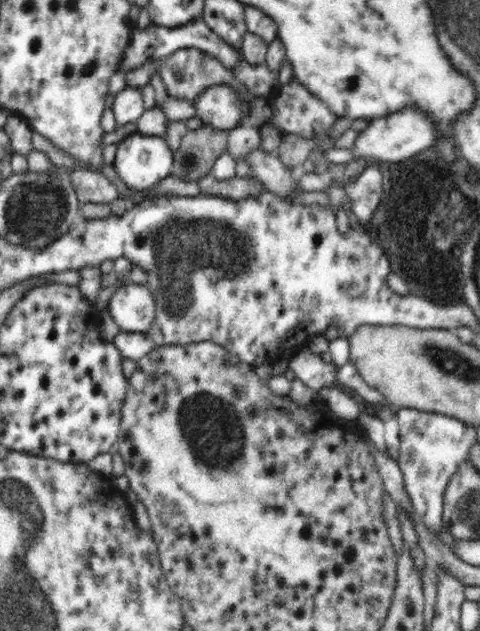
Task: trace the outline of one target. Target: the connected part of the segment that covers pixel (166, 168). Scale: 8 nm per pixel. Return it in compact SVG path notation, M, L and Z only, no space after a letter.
M134 132L117 143L115 158L113 166L116 168L118 175L125 184L136 192L150 189L160 183L162 179L172 177L173 152L162 137Z

